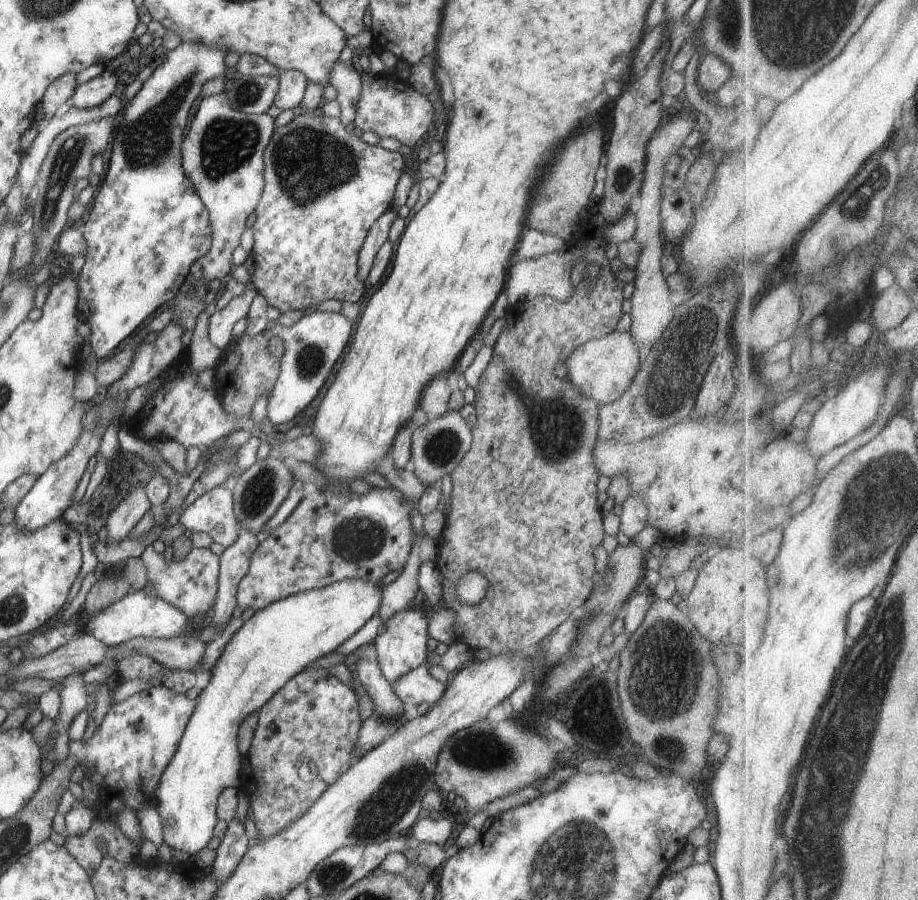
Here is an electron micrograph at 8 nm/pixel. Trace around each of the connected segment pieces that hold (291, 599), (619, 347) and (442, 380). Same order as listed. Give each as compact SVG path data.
M344 579L318 590L302 591L257 610L233 634L211 669L208 685L200 690L196 698L197 707L184 729L177 751L163 770L155 788L154 804L163 822L164 842L170 848L188 852L196 860L196 853L213 837L213 830L218 822L217 802L220 793L225 788L238 788L241 784L241 752L237 745L237 734L242 721L258 712L291 678L313 665L318 658L336 651L342 643L356 634L371 616L379 612L381 590L369 579Z
M612 331L574 349L564 364L567 370L564 378L568 379L582 396L592 399L598 406L607 405L626 392L638 371L642 357L630 333Z
M438 375L422 387L417 408L426 412L429 419L436 418L448 410L448 401L452 390L448 385L448 375Z

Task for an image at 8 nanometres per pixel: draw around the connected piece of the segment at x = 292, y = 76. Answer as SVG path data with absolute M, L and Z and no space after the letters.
M282 71L279 74L279 89L273 102L274 106L278 106L280 110L300 106L308 81L302 71Z

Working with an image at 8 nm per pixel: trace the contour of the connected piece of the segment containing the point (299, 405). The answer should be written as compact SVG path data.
M316 311L304 314L293 326L287 327L278 323L266 331L269 338L280 337L286 345L284 354L279 359L280 374L267 404L267 420L270 420L272 425L286 426L318 396L318 390L326 384L338 358L348 346L353 325L355 324L350 323L348 318L340 313Z

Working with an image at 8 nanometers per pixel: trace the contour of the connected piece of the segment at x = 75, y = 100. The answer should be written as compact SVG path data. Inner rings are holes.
M104 70L88 82L79 84L69 102L74 107L89 109L103 103L116 90L118 78L112 70Z

